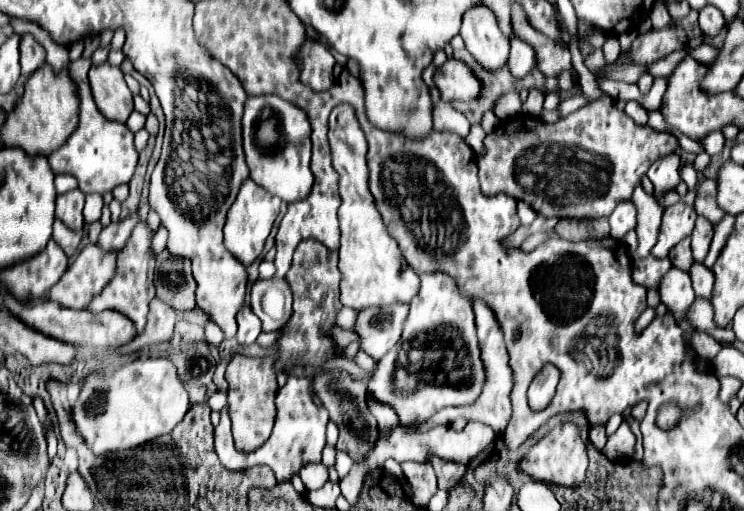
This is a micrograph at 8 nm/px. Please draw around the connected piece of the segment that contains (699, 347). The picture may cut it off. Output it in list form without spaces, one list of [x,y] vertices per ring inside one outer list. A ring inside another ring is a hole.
[[[696,331],[696,333],[692,335],[692,345],[694,345],[696,353],[698,353],[700,357],[704,357],[704,359],[714,359],[714,357],[718,355],[718,351],[722,349],[722,343],[718,343],[712,335],[700,333],[700,331]]]

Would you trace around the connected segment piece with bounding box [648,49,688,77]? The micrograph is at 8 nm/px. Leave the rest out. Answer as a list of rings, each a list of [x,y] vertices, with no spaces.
[[[678,49],[678,51],[674,51],[674,53],[662,57],[660,61],[652,63],[650,69],[648,69],[648,73],[654,75],[654,77],[666,77],[668,73],[672,73],[672,71],[676,69],[678,61],[682,61],[686,55],[688,55],[688,49]]]

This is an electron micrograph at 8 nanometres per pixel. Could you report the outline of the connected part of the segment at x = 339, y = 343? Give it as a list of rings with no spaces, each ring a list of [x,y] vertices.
[[[335,327],[330,332],[330,335],[334,337],[334,341],[336,341],[336,350],[338,353],[342,353],[345,348],[351,342],[359,342],[359,337],[353,331],[345,330],[340,327]]]

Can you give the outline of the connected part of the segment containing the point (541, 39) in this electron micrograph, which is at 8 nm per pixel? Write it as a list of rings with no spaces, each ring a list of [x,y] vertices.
[[[524,27],[522,31],[516,31],[516,35],[522,41],[526,41],[528,45],[532,45],[532,49],[536,51],[538,69],[546,77],[554,77],[560,71],[569,71],[572,75],[578,77],[577,71],[570,61],[570,51],[568,49],[564,49],[562,45],[556,47],[550,37],[544,37],[542,33],[536,33],[532,27]]]

